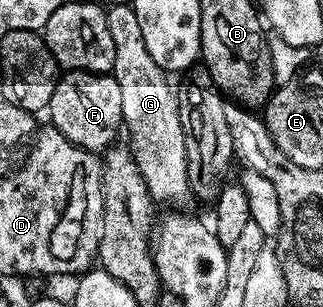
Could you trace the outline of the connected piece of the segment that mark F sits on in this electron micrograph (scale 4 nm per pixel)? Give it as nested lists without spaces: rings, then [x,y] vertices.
[[[73,69],[60,76],[59,82],[55,84],[55,90],[46,112],[51,113],[50,124],[57,131],[61,131],[61,135],[65,135],[65,139],[69,139],[77,147],[98,154],[100,151],[106,150],[116,140],[115,132],[123,125],[121,87],[111,73],[86,73],[80,69]]]

